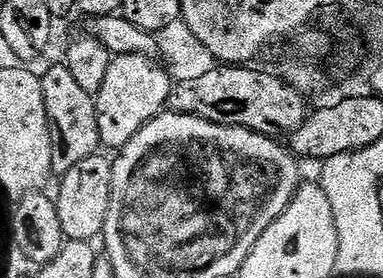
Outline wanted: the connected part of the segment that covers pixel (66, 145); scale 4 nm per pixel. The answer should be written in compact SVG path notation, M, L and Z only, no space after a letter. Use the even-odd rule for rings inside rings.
M67 63L56 64L40 76L42 94L46 98L46 114L52 135L52 171L57 177L65 176L78 162L101 151L98 134L98 114L93 96L82 90L81 84L70 75Z

